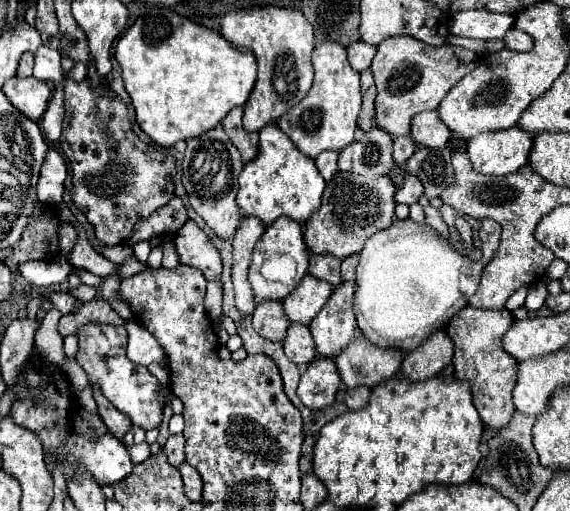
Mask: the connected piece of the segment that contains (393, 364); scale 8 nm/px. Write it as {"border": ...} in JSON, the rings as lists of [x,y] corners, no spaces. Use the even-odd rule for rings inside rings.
{"border":[[[357,334],[351,344],[335,356],[335,364],[347,388],[373,388],[375,384],[399,374],[403,356],[405,354],[401,350],[379,348],[371,344],[363,334]]]}

